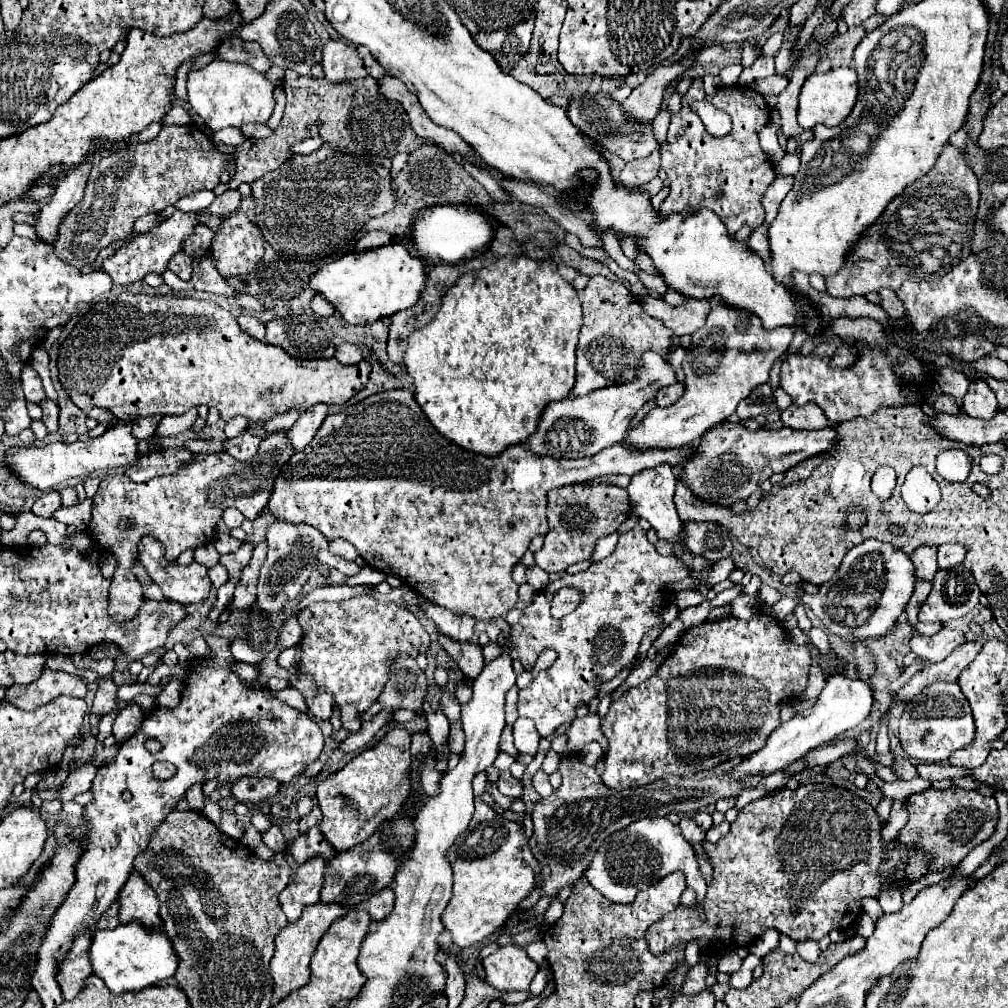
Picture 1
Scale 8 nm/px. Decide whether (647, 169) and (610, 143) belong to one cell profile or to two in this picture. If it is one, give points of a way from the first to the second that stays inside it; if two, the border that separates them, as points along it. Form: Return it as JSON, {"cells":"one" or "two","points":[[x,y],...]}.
{"cells":"two","points":[[627,162],[648,157],[653,151],[658,150]]}

